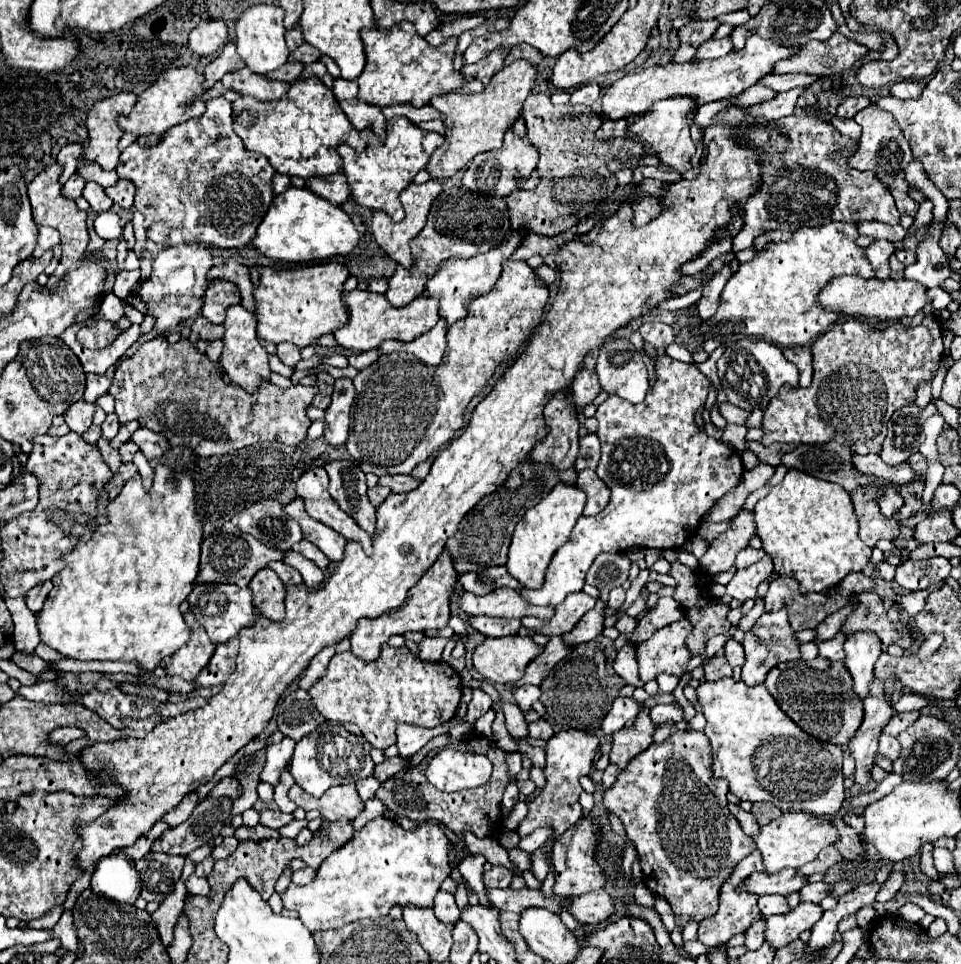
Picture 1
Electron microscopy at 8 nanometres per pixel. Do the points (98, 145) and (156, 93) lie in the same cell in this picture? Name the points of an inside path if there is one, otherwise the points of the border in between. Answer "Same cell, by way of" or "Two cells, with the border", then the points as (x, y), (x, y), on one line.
Two cells, with the border (125, 132), (119, 126), (117, 120), (121, 116), (130, 115), (132, 109), (134, 108), (134, 105), (136, 104), (136, 101), (138, 100), (138, 96)

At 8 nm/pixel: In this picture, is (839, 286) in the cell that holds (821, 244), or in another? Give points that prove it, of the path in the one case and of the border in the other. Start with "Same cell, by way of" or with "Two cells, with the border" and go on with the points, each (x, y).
Two cells, with the border (844, 317), (843, 314), (826, 309), (819, 304), (817, 298), (820, 291), (834, 277), (839, 277), (840, 275), (859, 275), (864, 279), (875, 276)

